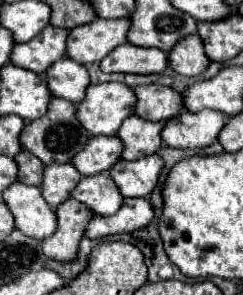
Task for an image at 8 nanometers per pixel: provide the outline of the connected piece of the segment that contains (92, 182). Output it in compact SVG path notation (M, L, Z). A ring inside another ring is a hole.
M100 172L96 176L84 176L76 188L70 192L74 200L80 200L84 206L92 210L92 214L110 216L122 206L122 196L108 176L108 172Z

